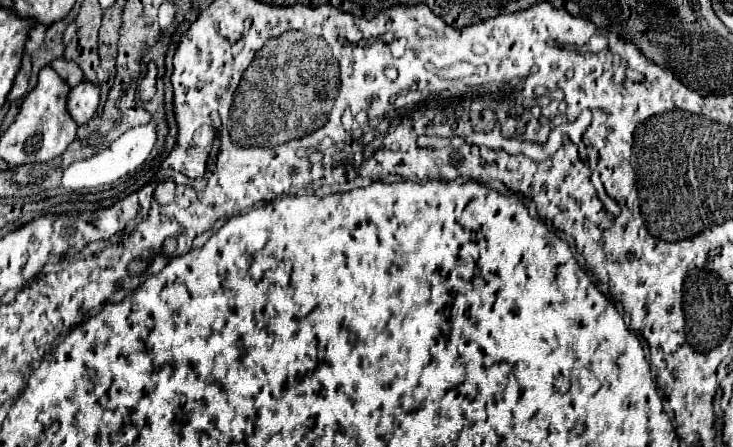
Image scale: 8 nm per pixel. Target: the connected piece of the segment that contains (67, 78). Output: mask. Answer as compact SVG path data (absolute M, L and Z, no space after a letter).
M55 59L51 61L51 67L59 73L59 77L69 85L75 87L83 81L83 71L79 69L79 65L75 65L73 61L65 61L65 59Z

